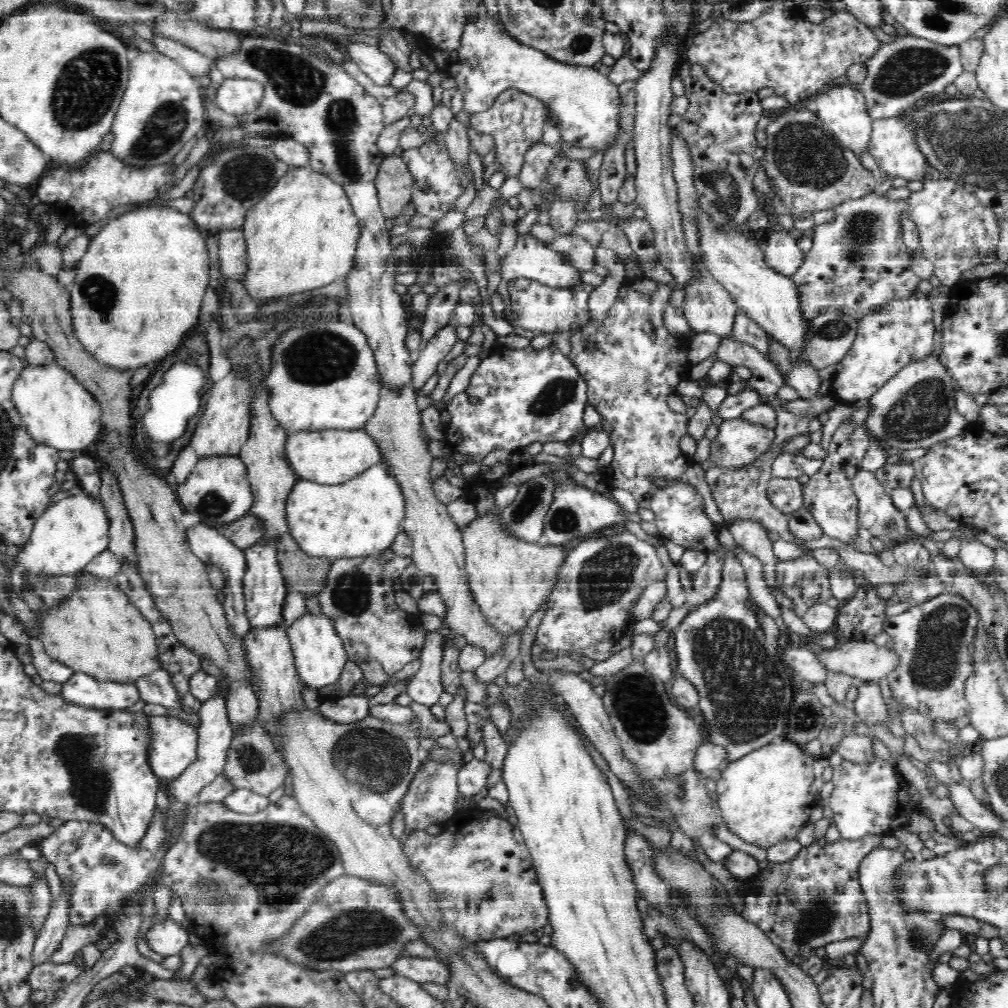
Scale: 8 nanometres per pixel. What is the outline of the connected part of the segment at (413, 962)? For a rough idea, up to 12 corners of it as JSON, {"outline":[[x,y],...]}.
{"outline":[[396,956],[394,975],[445,984],[448,967],[434,956]]}

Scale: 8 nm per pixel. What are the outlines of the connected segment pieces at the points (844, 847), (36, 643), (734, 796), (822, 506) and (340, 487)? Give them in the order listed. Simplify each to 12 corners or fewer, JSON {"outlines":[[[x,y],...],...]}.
{"outlines":[[[883,835],[769,863],[743,915],[800,964],[871,934],[859,881]],[[36,637],[28,640],[37,680],[64,682],[75,672],[46,654]],[[784,740],[723,768],[728,829],[767,849],[817,806],[816,757]],[[843,422],[803,507],[846,543],[859,530],[853,478],[873,439]],[[398,477],[298,478],[289,532],[306,553],[372,555],[402,532]]]}

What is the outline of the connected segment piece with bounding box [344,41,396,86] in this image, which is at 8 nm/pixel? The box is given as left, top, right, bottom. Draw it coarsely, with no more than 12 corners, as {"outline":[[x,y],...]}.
{"outline":[[346,42],[346,54],[376,85],[396,69],[378,45]]}

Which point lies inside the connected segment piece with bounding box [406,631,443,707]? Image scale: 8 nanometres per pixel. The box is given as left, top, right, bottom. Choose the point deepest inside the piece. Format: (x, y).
(425, 686)

